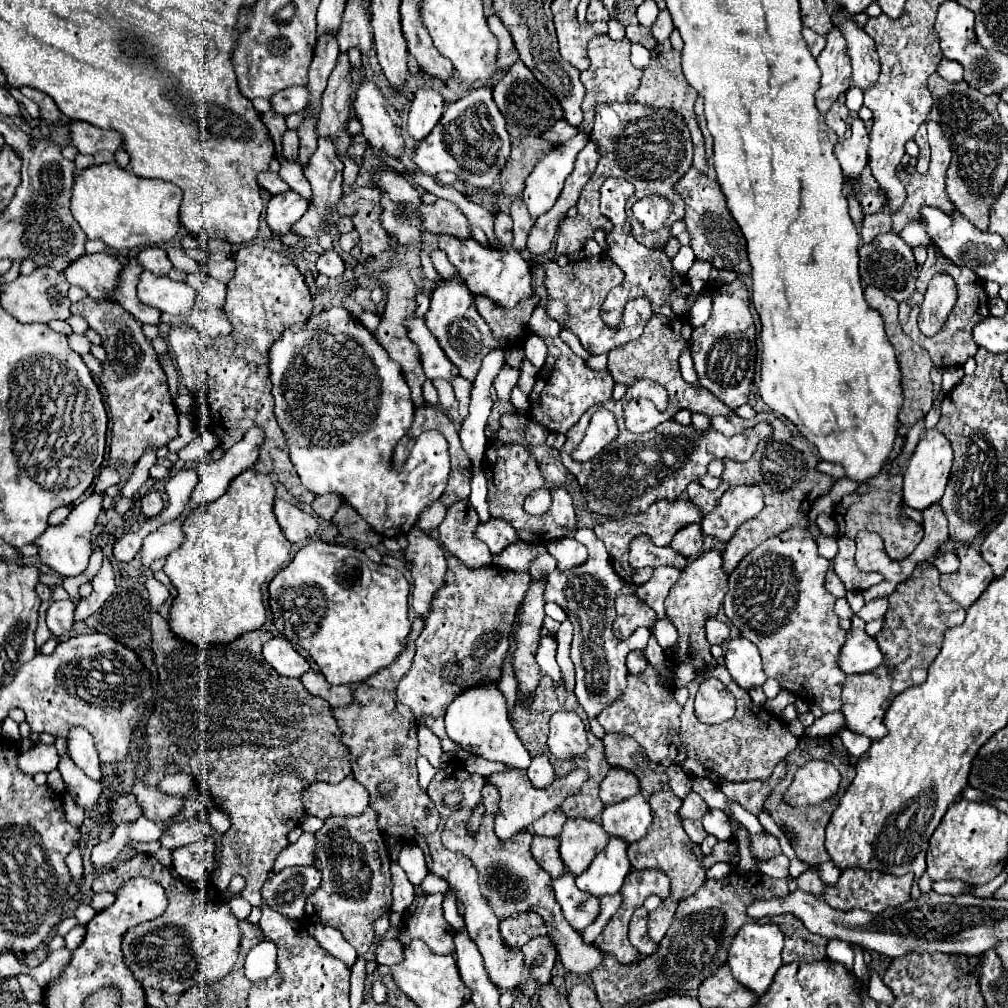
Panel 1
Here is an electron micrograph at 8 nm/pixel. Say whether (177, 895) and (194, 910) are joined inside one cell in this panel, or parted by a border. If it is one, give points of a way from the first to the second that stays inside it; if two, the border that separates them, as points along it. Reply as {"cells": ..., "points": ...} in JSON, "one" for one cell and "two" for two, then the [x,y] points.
{"cells":"one","points":[[187,904]]}

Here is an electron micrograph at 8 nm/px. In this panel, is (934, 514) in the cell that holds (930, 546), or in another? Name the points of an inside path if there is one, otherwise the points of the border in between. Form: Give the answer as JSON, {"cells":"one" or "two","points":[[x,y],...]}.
{"cells":"one","points":[[934,530]]}

